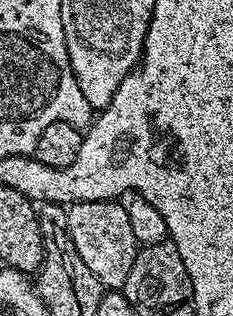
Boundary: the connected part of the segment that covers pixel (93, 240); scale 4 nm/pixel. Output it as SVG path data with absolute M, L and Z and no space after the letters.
M88 200L71 202L64 210L64 225L74 245L74 251L84 260L88 272L98 278L98 283L107 291L121 290L132 260L136 260L140 244L132 233L128 212L118 200Z

